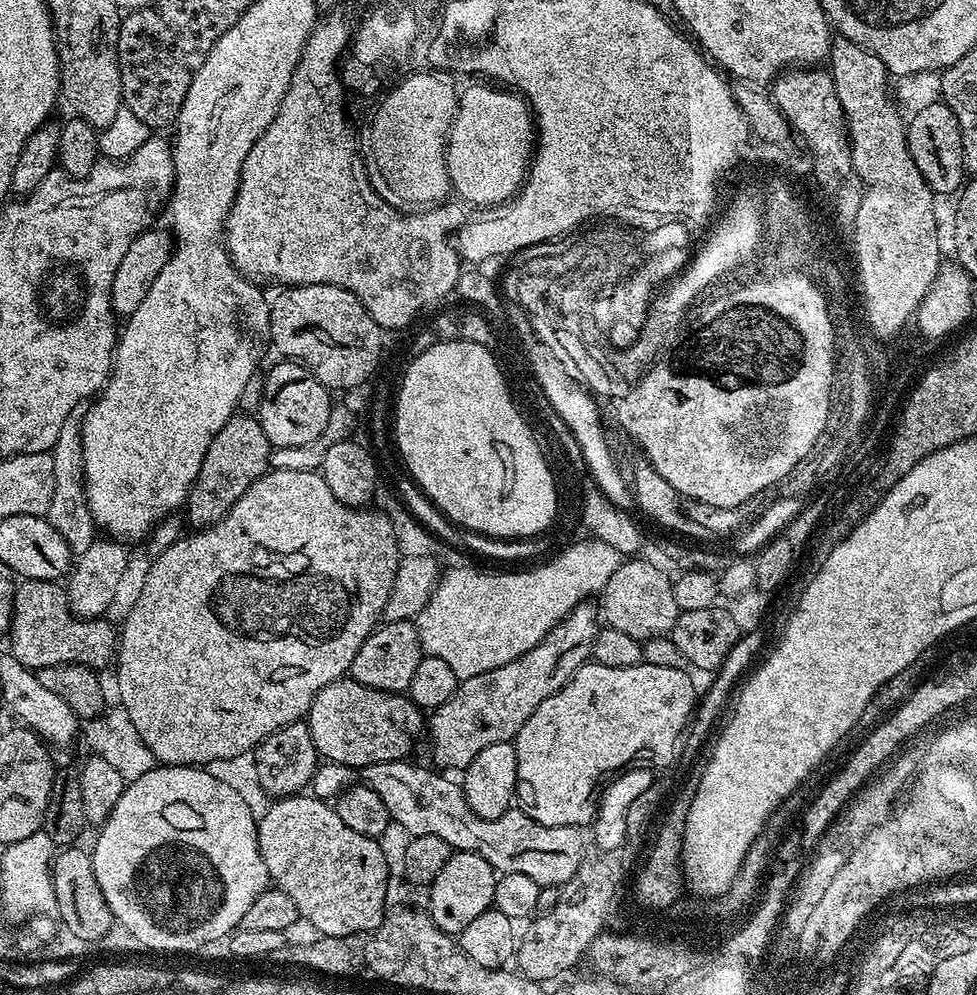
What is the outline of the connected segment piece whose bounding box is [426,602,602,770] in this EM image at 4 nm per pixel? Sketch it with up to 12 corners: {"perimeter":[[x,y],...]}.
{"perimeter":[[581,602],[538,646],[431,713],[437,769],[511,741],[589,663],[602,627]]}

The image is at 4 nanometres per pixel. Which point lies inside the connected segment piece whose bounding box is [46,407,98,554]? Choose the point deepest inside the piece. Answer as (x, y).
(70, 514)

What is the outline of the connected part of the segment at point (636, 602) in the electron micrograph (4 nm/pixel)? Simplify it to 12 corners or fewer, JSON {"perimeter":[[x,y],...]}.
{"perimeter":[[623,561],[600,608],[643,642],[669,635],[680,611],[671,577]]}

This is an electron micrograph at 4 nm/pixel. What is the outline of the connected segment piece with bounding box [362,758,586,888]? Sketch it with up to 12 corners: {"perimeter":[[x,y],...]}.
{"perimeter":[[408,758],[362,772],[391,823],[486,858],[497,873],[564,885],[580,828],[516,806],[487,820],[451,775]]}

